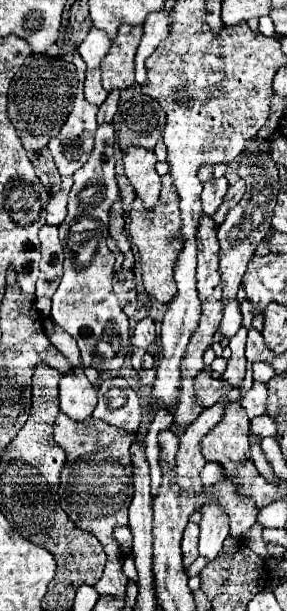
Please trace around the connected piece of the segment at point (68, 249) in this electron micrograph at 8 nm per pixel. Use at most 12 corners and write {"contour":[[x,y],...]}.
{"contour":[[114,129],[74,173],[52,319],[82,367],[118,369],[128,317],[112,291]]}

